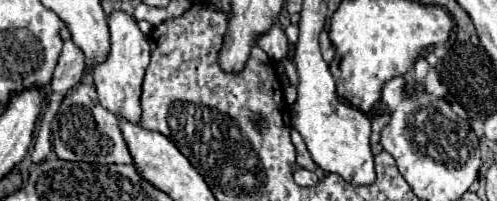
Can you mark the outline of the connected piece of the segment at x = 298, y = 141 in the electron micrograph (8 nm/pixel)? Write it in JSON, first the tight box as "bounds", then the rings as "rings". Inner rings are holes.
{"bounds":[291,130,317,170],"rings":[[[293,130],[291,132],[291,140],[293,140],[293,144],[295,144],[295,148],[297,148],[297,164],[301,166],[301,168],[305,168],[305,170],[315,170],[317,168],[317,164],[311,160],[311,156],[309,156],[309,152],[307,152],[307,148],[305,148],[305,144],[303,144],[303,138]]]}

